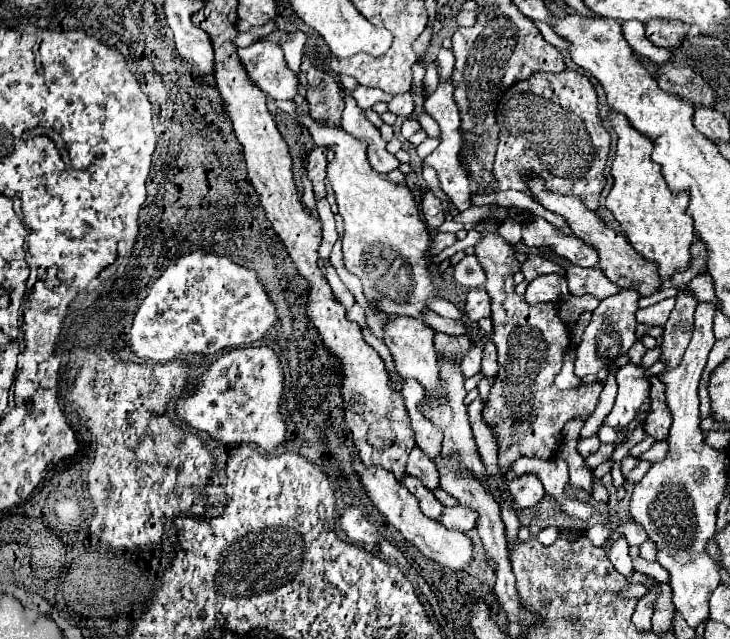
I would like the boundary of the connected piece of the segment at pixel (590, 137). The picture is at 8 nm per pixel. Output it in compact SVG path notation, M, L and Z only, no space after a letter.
M576 71L554 73L534 73L530 79L512 85L498 105L498 127L500 127L500 145L494 161L496 185L492 191L516 189L530 195L530 189L524 181L524 173L540 175L546 181L546 189L554 193L570 193L582 197L588 209L596 211L600 193L606 185L604 167L610 153L610 133L604 129L598 115L598 97L594 85Z

